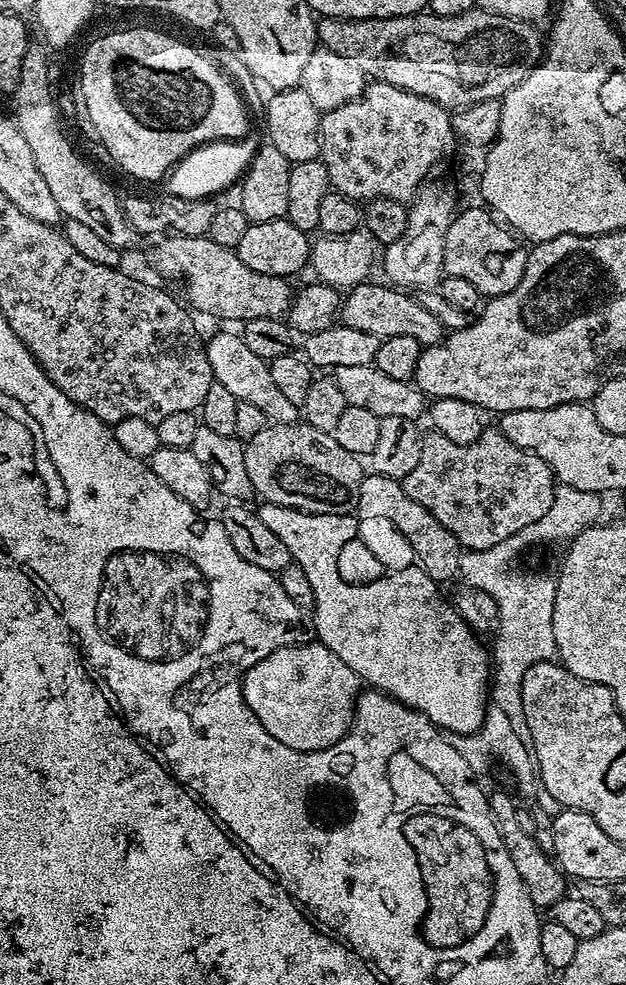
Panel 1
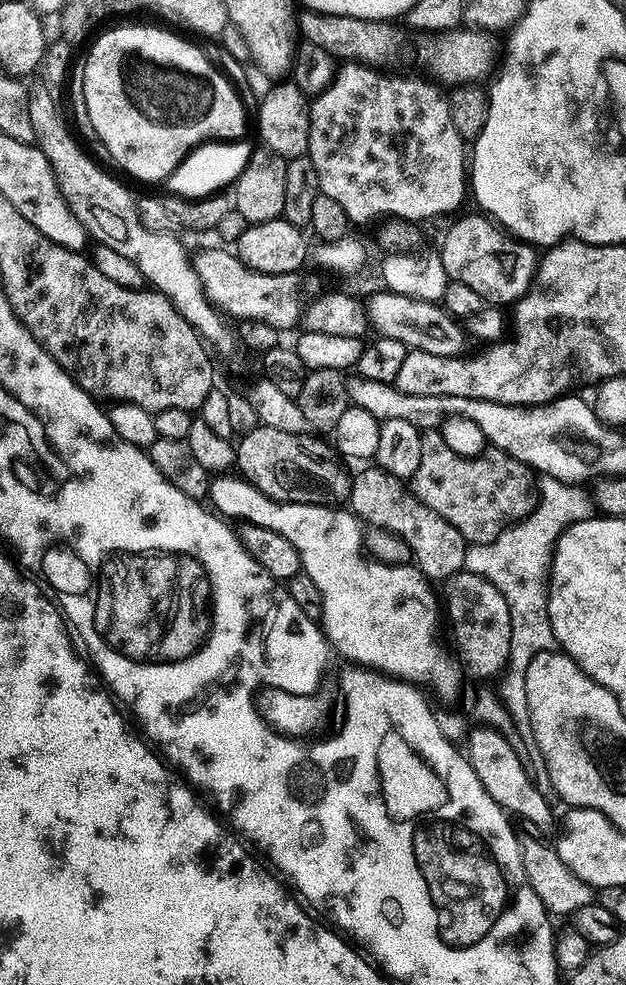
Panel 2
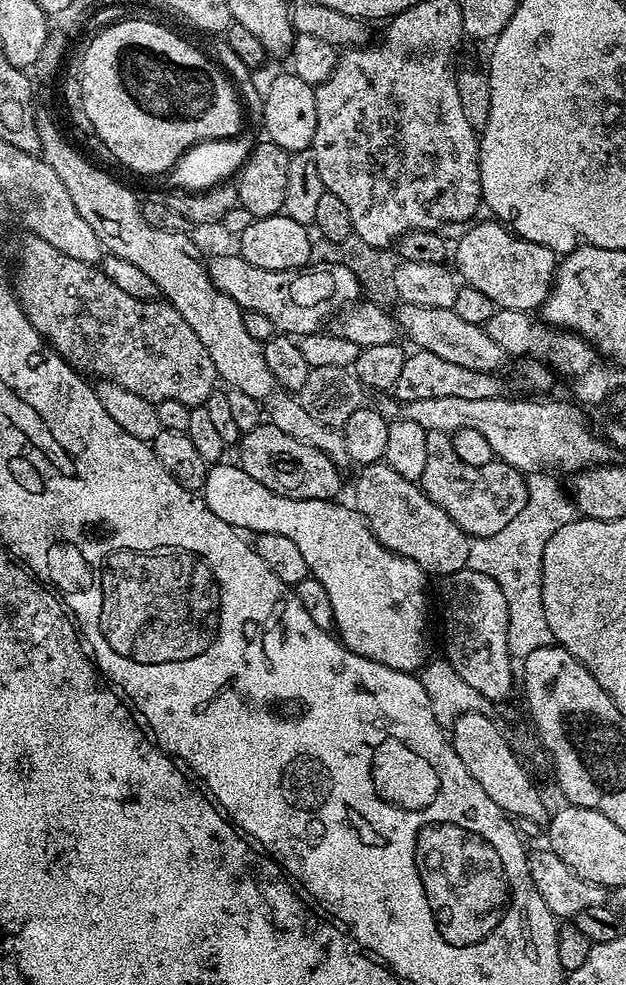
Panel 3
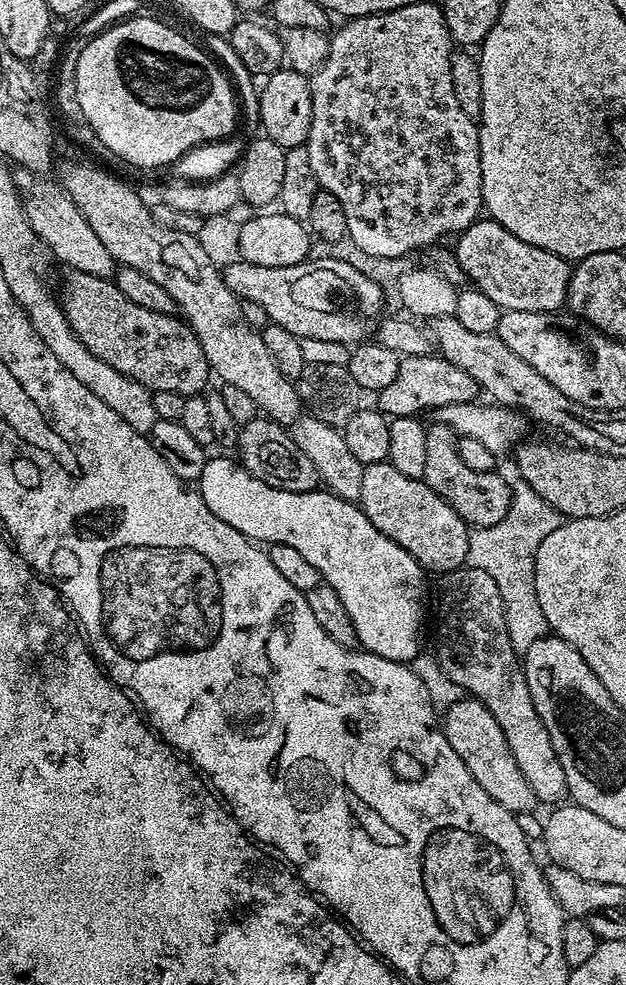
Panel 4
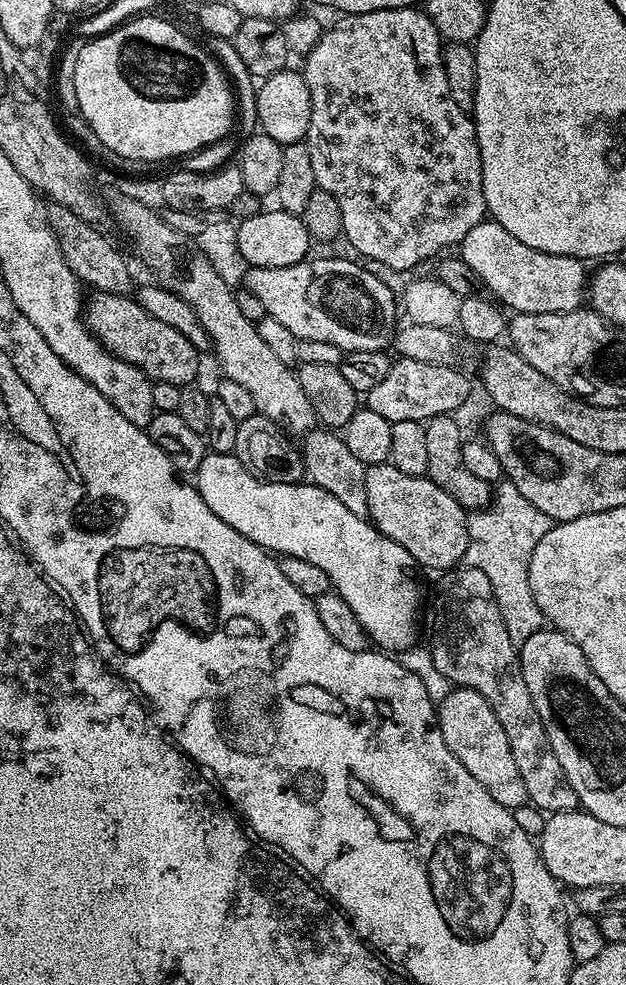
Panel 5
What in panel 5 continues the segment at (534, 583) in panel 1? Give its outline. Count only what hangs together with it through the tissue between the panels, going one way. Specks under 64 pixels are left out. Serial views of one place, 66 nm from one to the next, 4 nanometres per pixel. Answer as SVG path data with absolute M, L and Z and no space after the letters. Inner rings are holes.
M507 478L495 485L489 507L473 511L469 515L468 545L463 563L467 567L482 570L482 574L490 578L498 610L506 622L508 632L538 634L545 631L544 615L542 610L538 610L538 602L534 602L534 594L530 590L528 563L534 546L542 542L553 523L549 516L538 510L538 506L534 506L534 502L526 502L526 498L518 494L518 486L511 484Z

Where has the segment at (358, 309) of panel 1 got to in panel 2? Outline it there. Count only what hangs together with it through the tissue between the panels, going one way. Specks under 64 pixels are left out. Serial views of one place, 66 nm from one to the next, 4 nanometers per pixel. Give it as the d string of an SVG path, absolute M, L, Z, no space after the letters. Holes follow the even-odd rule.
M379 290L366 300L366 317L371 331L376 331L377 337L398 338L410 350L425 352L426 354L438 354L439 356L458 356L465 351L464 340L466 333L461 321L449 314L439 303L431 300L419 300L418 298L406 298L406 294L398 294L387 290Z

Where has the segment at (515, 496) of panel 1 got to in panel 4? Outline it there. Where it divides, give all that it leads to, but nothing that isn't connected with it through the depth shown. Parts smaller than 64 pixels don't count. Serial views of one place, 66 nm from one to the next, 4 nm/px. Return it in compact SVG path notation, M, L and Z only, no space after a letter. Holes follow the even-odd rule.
M432 422L426 427L426 470L423 481L434 490L464 519L472 528L494 526L494 522L502 522L510 510L512 501L512 484L499 476L499 471L479 472L470 470L466 462L458 454L458 437L450 426Z

